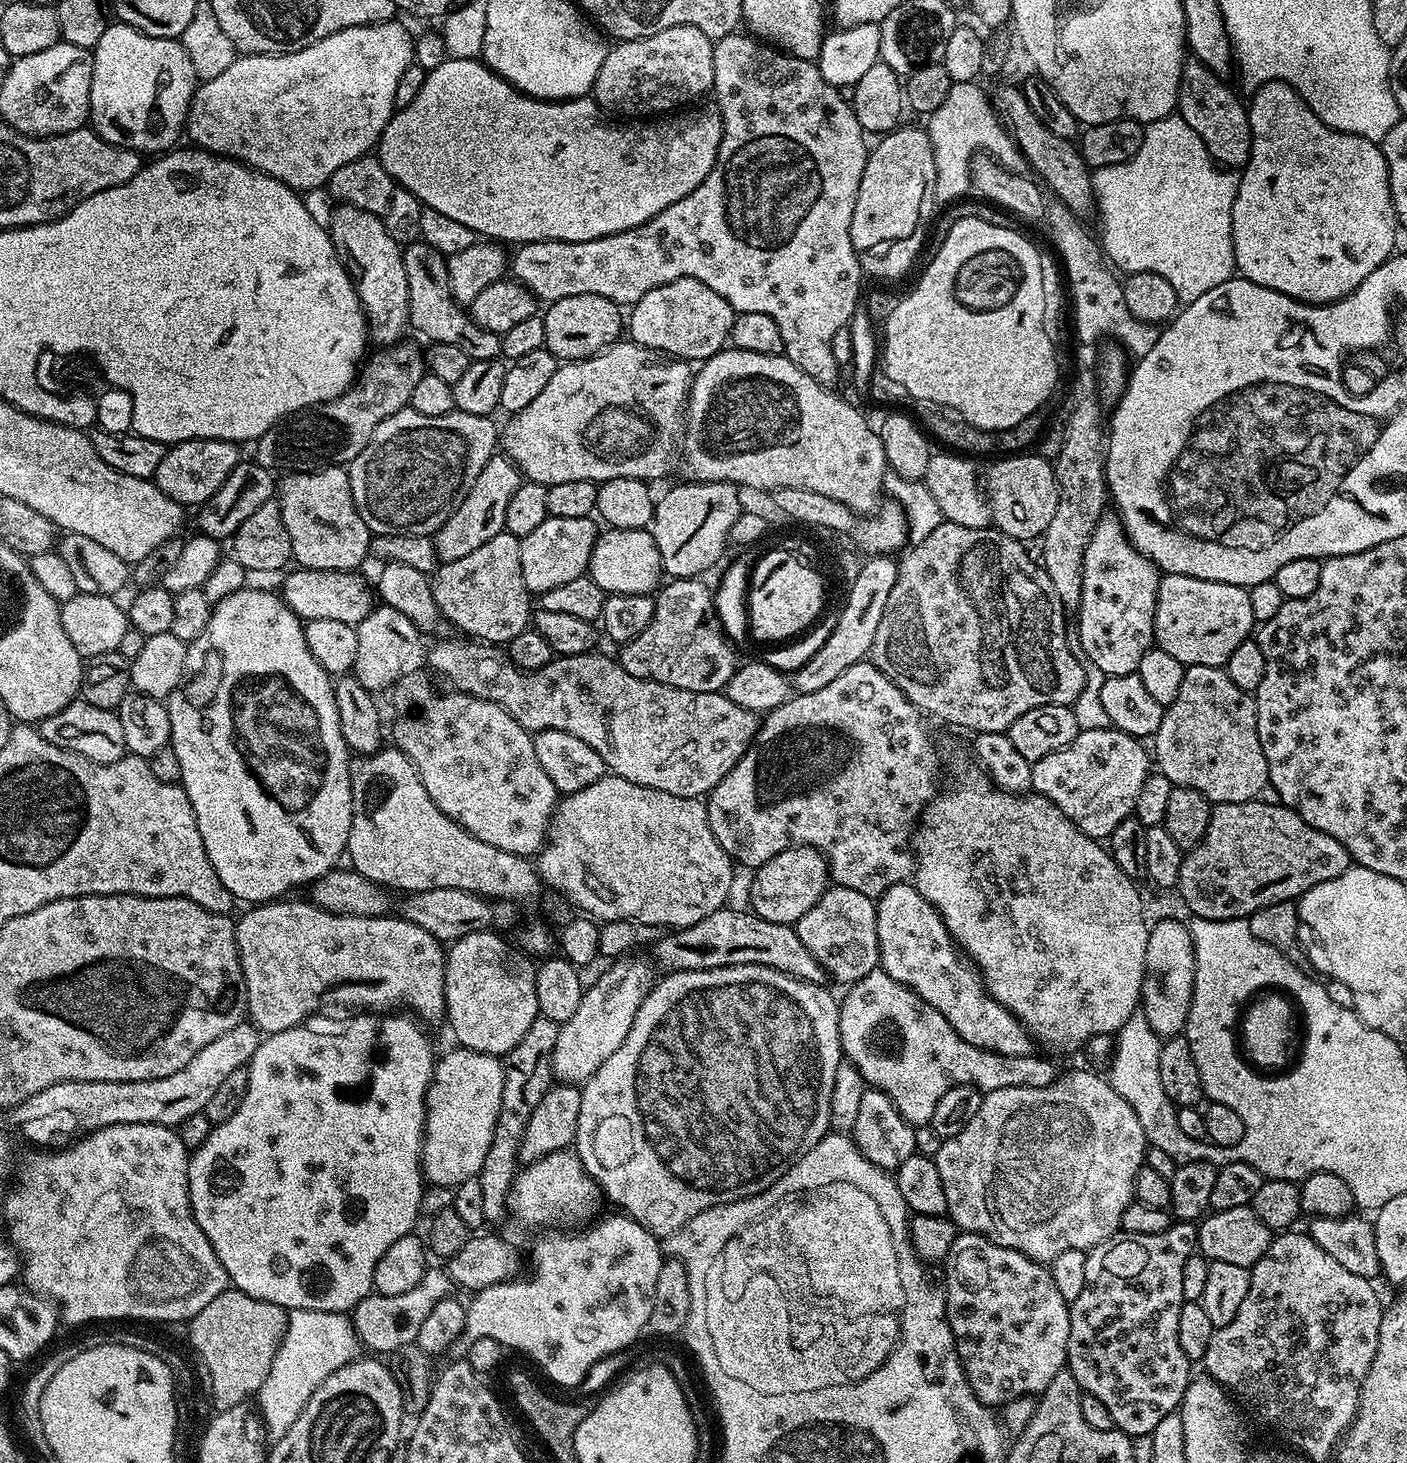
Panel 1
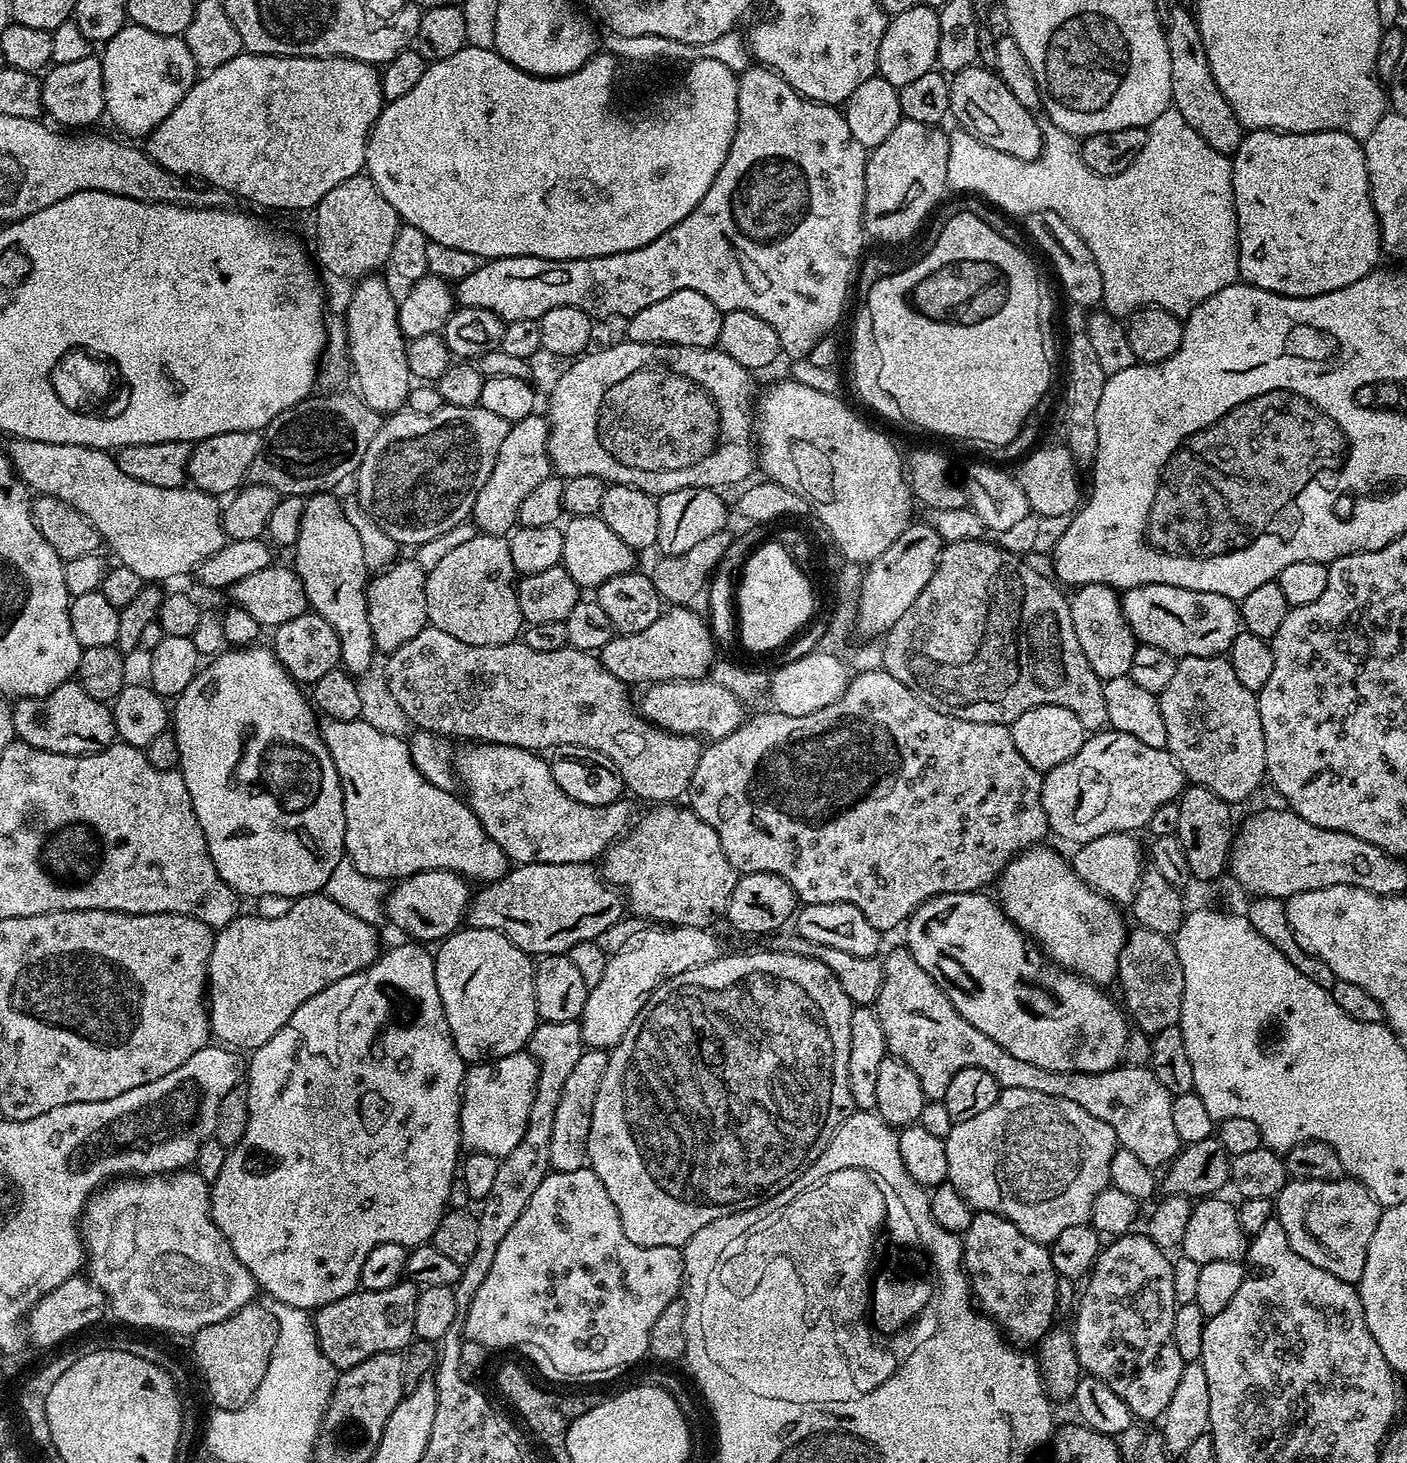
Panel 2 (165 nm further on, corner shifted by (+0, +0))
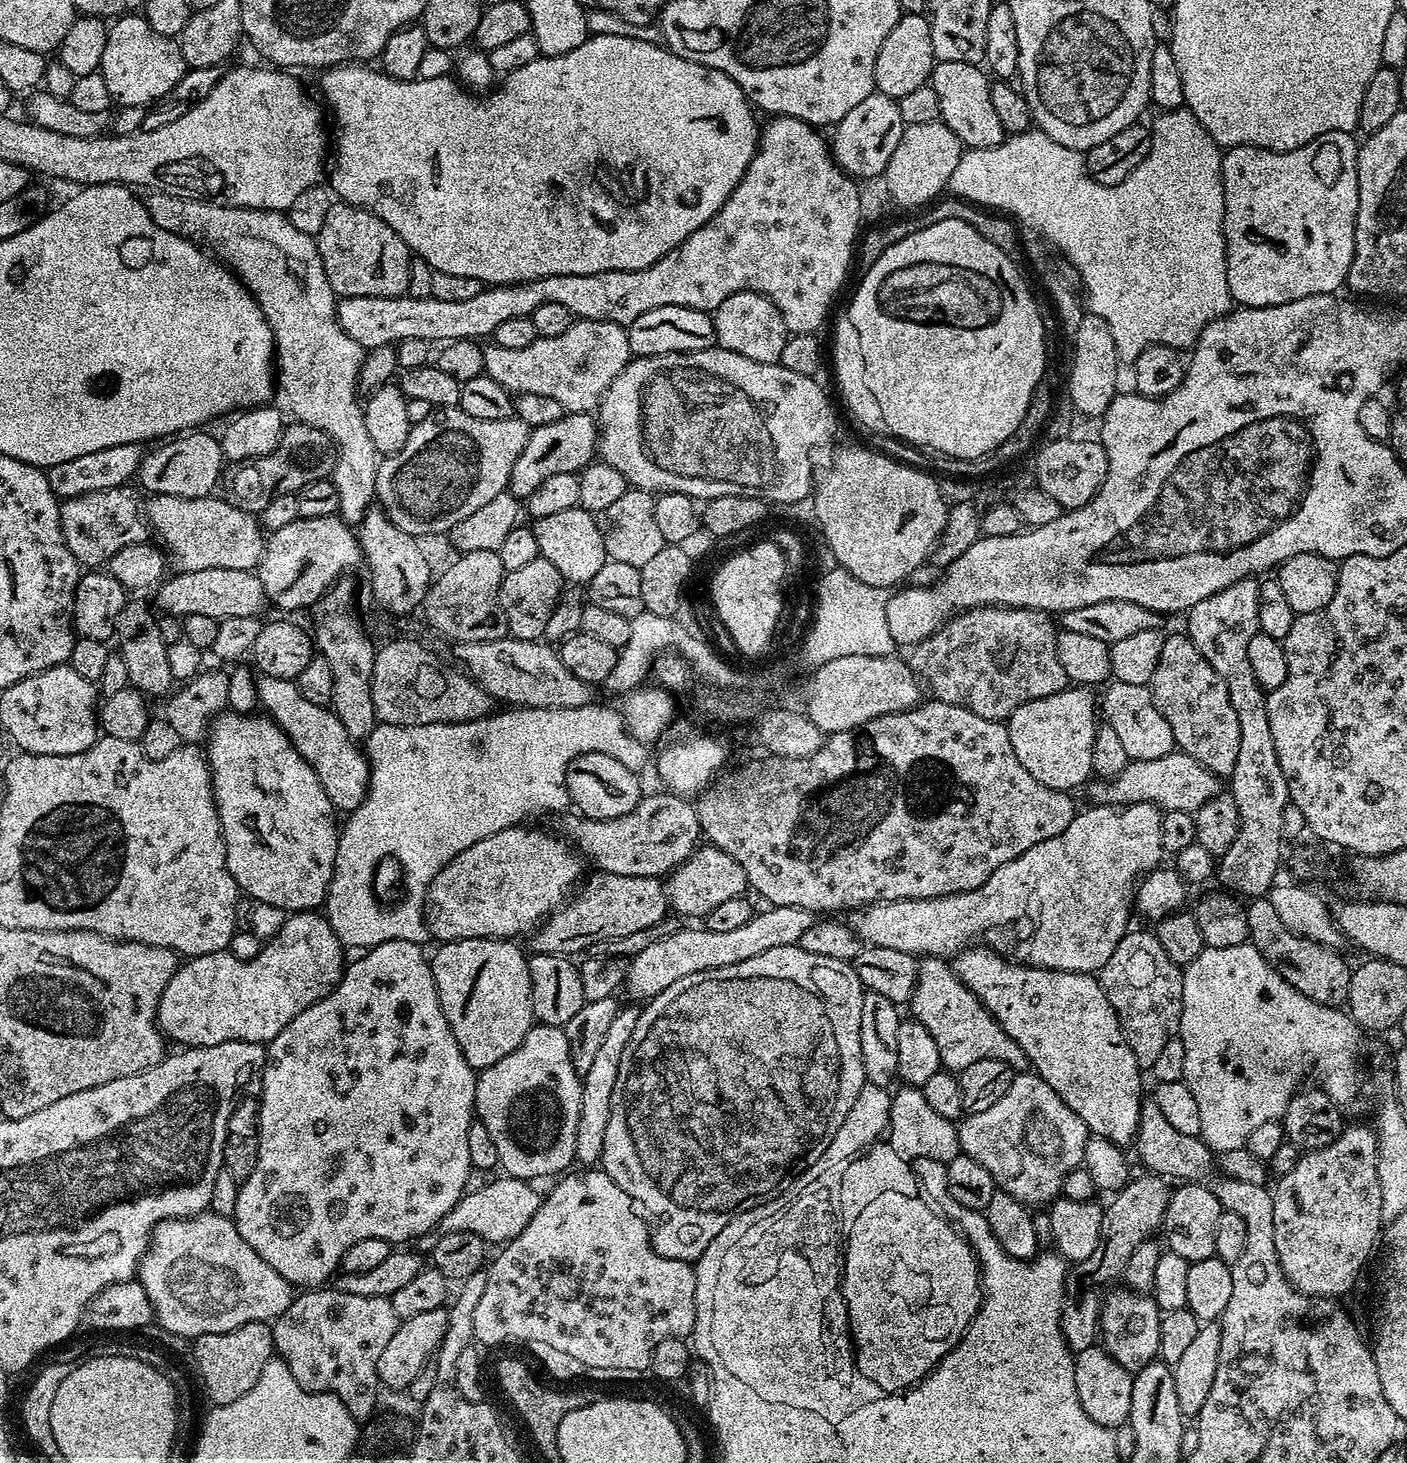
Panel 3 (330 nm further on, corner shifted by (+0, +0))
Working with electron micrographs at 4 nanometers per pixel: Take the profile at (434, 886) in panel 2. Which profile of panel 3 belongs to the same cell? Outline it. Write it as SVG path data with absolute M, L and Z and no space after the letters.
M517 826L498 830L498 834L482 838L482 842L474 842L470 850L458 854L458 858L451 860L438 874L438 878L430 882L426 915L428 927L432 929L432 935L437 941L470 938L503 940L516 938L516 935L527 937L569 899L570 893L577 887L581 857L567 839L555 840L550 833L543 832L540 828L528 827Z

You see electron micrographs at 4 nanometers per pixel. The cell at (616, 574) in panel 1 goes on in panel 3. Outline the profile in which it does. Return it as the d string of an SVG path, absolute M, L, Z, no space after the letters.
M579 506L535 521L534 531L538 538L540 555L558 566L558 574L562 574L569 585L586 586L609 560L599 519Z

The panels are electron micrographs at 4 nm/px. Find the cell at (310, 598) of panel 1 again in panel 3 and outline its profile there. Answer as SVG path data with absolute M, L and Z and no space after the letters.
M194 570L193 572L176 572L169 575L159 585L155 593L155 603L160 603L159 611L181 618L190 614L206 614L210 618L222 621L226 618L263 617L264 607L270 601L262 582L252 570Z

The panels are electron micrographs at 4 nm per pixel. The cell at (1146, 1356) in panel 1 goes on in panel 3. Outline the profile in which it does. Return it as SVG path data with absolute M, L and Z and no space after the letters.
M1127 1286L1116 1287L1105 1295L1100 1306L1099 1339L1115 1360L1122 1362L1128 1372L1135 1374L1159 1357L1158 1326L1162 1313L1151 1295L1134 1292Z

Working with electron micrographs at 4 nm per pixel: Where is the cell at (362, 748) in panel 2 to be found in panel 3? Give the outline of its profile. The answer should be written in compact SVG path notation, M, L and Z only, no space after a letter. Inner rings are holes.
M261 675L256 681L260 708L290 738L290 742L318 774L326 794L340 810L357 808L368 791L368 757L365 749L346 734L346 726L338 722L331 707L315 704L302 698L295 680L270 678ZM344 808L344 809L343 809Z

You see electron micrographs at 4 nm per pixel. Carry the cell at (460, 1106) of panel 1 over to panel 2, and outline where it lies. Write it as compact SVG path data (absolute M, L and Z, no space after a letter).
M521 1050L509 1056L495 1057L494 1062L476 1062L471 1065L464 1073L464 1091L460 1093L460 1143L468 1152L481 1152L491 1156L502 1158L522 1142L522 1134L526 1134L526 1122L530 1118L530 1106L534 1102L536 1093L536 1083L538 1082L538 1066L536 1060L528 1055L527 1051Z

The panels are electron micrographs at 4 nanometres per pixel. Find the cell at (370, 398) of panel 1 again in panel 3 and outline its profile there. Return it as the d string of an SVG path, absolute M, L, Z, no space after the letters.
M292 422L287 425L274 450L256 460L241 463L228 484L226 499L238 510L259 514L274 498L282 494L299 494L311 484L331 477L332 466L337 461L333 445L323 432L308 425Z

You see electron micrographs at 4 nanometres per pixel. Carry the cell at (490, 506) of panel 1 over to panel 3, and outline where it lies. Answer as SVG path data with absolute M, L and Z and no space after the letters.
M570 412L558 422L550 422L550 426L538 426L528 434L526 446L522 446L522 454L518 454L518 462L514 462L514 470L510 474L508 488L513 496L527 498L546 482L546 478L554 474L580 473L586 465L593 463L598 452L598 420L587 412Z

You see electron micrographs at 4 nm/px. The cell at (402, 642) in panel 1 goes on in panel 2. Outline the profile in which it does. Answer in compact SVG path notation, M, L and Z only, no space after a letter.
M415 558L397 559L395 564L375 573L369 579L366 606L370 618L370 630L374 634L374 642L381 653L390 654L398 650L414 634L418 634L426 626L428 615L422 599L424 595L424 568L418 566Z

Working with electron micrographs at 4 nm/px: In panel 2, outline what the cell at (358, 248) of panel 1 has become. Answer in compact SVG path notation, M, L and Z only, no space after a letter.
M383 275L365 276L352 292L348 313L342 317L346 329L346 356L351 371L356 372L356 384L360 399L375 412L391 414L405 407L408 391L414 387L410 366L406 366L408 341L398 326L398 300L388 289Z

